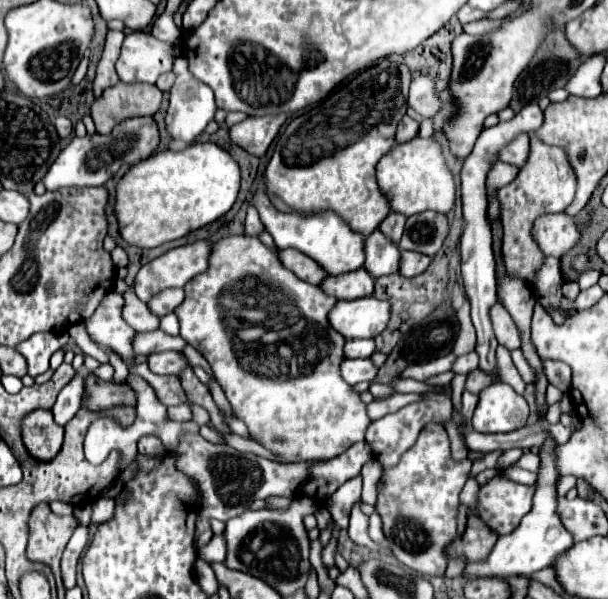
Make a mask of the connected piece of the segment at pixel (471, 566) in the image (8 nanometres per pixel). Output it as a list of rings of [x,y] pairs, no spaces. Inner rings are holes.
[[[548,439],[544,443],[544,447],[540,449],[542,469],[538,475],[538,489],[534,495],[532,511],[520,521],[520,525],[512,533],[498,537],[496,545],[492,547],[492,551],[488,553],[486,559],[466,563],[466,567],[462,571],[464,581],[472,581],[472,579],[480,579],[480,577],[498,577],[502,581],[506,581],[510,577],[518,577],[518,575],[530,577],[532,573],[536,573],[544,567],[552,567],[556,563],[556,559],[574,545],[572,533],[560,523],[558,513],[556,513],[556,503],[554,503],[556,487],[554,487],[554,483],[558,479],[558,471],[554,471],[554,453],[552,453],[554,447],[556,447],[556,443]]]

